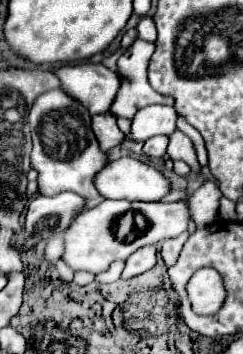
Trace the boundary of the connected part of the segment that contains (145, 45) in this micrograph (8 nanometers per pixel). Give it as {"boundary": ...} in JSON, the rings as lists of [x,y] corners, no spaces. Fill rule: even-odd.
{"boundary":[[[136,40],[120,58],[118,58],[118,76],[120,76],[120,90],[110,106],[114,116],[134,118],[134,114],[150,104],[166,104],[172,106],[174,100],[170,96],[158,94],[148,78],[146,68],[148,60],[154,52],[154,44],[146,40]]]}

